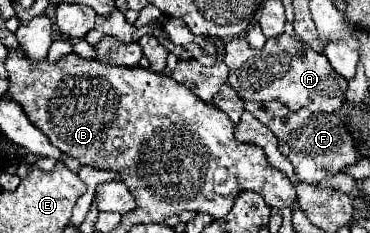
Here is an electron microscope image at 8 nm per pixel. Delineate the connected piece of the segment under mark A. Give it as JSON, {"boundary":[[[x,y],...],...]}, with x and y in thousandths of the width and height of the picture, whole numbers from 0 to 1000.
{"boundary":[[[800,150],[724,167],[708,210],[681,210],[659,159],[632,159],[605,193],[605,270],[622,296],[616,356],[654,433],[757,433],[784,476],[827,459],[838,476],[903,485],[930,442],[941,348],[914,322],[870,227],[827,202]]]}

